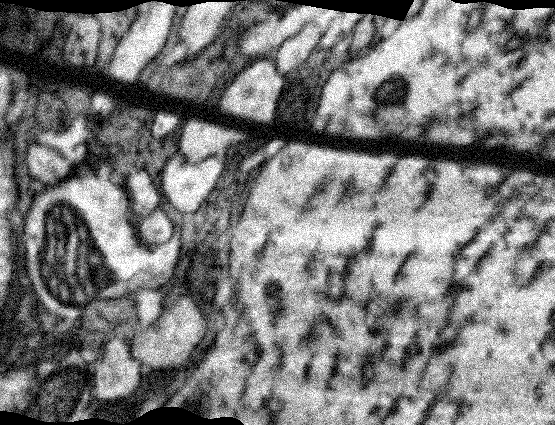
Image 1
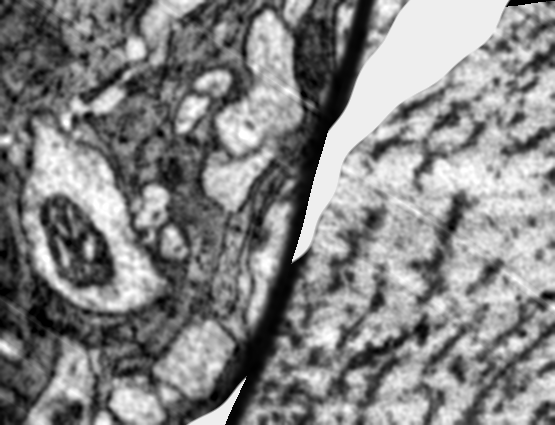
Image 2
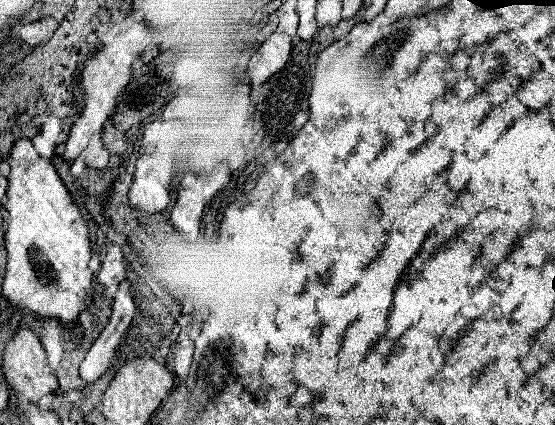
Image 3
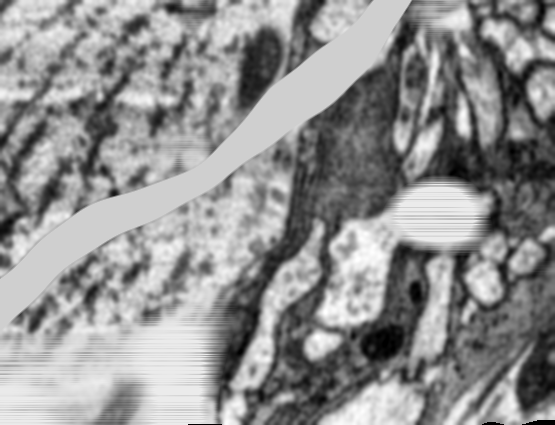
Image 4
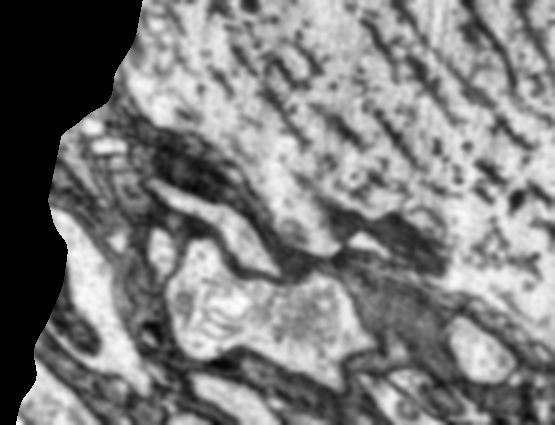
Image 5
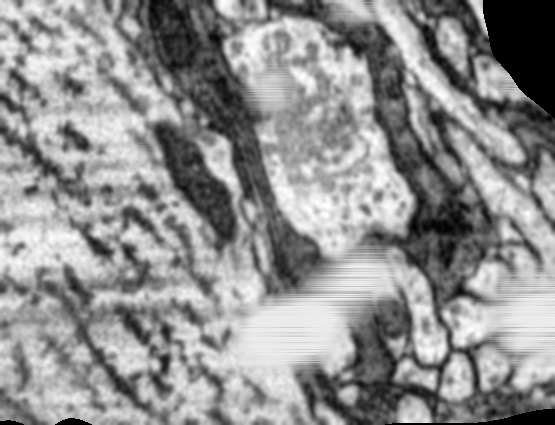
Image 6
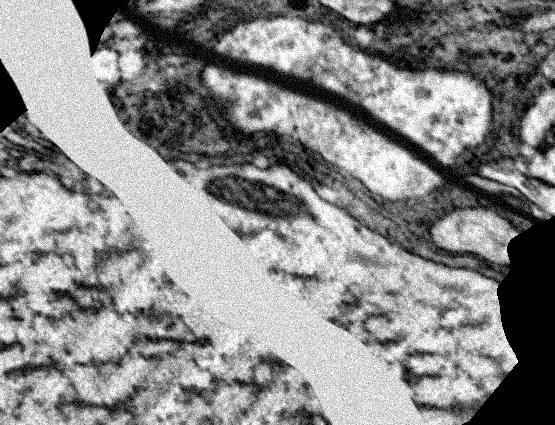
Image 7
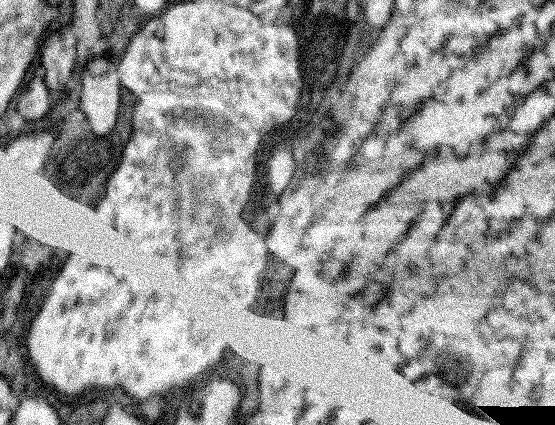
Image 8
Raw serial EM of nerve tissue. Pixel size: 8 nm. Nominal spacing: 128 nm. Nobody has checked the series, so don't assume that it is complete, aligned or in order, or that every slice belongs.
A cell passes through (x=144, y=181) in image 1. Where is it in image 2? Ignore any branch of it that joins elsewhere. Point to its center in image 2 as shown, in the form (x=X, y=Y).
(x=156, y=194)

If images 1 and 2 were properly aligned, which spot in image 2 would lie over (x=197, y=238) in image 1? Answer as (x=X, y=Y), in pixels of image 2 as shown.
(x=205, y=262)

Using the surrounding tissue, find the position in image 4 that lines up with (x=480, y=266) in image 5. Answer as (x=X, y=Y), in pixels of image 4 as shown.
(x=255, y=24)

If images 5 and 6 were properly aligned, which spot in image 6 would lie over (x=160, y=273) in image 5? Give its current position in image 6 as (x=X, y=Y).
(x=278, y=19)

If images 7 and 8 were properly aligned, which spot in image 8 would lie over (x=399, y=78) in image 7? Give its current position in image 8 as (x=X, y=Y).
(x=127, y=203)

